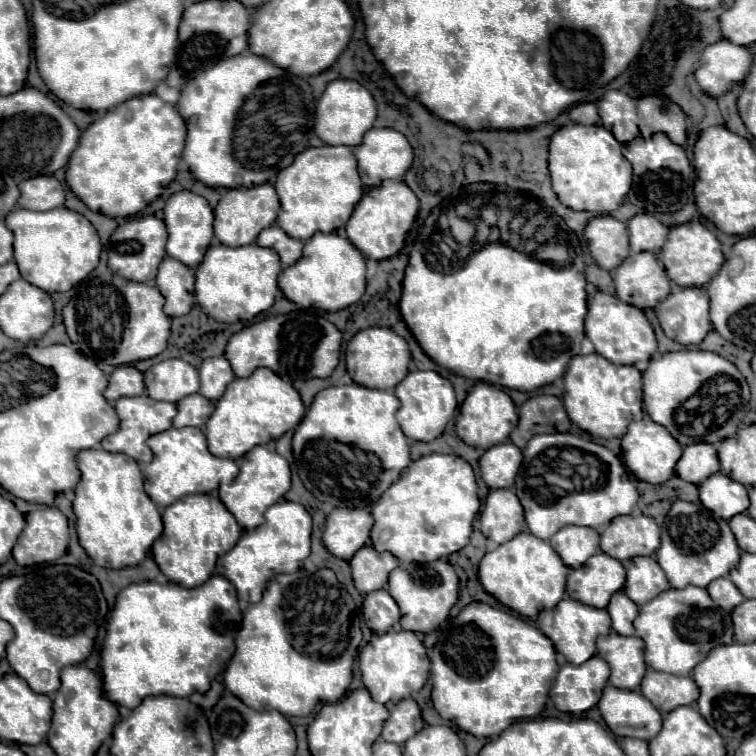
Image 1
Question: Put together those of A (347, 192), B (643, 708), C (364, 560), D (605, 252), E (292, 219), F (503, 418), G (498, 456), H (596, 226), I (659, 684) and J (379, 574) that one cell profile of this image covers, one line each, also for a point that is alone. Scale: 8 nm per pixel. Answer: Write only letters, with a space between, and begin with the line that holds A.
A E
B
C J
D H
F
G
I

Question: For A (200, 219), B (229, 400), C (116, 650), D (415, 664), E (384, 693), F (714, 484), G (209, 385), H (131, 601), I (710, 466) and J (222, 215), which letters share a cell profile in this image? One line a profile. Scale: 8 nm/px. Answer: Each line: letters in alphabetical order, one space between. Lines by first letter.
A
B
C H
D E
F
G
I
J

